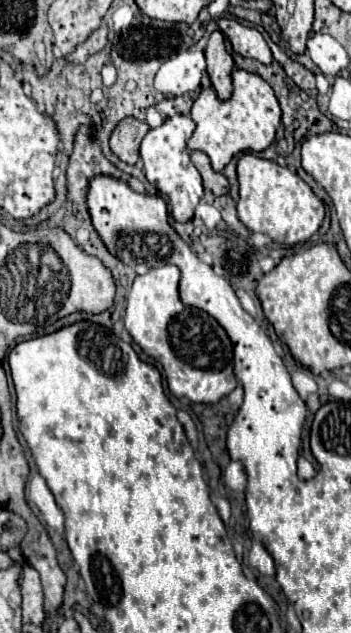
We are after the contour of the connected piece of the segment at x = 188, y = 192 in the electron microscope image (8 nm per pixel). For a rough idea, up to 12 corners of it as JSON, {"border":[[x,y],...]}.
{"border":[[174,115],[140,143],[146,179],[192,219],[202,177],[186,141],[194,121]]}

